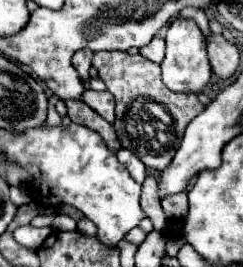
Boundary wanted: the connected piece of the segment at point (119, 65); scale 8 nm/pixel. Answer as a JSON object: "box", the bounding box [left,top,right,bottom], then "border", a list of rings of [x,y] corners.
{"box":[92,52,204,170],"border":[[[96,52],[92,56],[92,66],[98,70],[108,92],[116,98],[114,128],[120,144],[132,150],[148,168],[164,170],[172,162],[188,122],[204,110],[198,96],[166,90],[160,78],[160,66],[140,54]]]}

